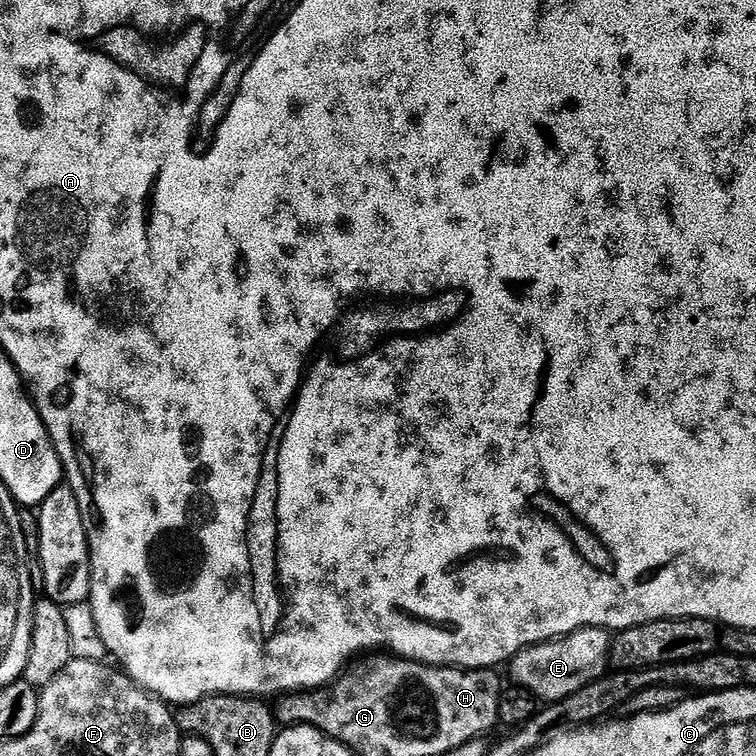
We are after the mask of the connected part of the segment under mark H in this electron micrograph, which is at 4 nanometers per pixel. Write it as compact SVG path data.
M428 664L428 688L436 696L438 710L440 710L440 734L448 736L450 746L446 750L452 751L452 746L462 747L462 742L471 743L472 740L480 740L491 730L497 727L500 719L500 675L496 670L465 670L463 668L436 668Z

